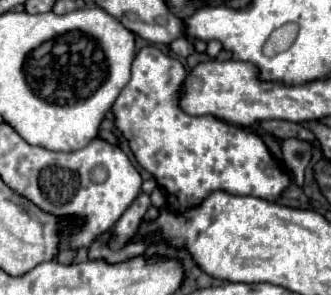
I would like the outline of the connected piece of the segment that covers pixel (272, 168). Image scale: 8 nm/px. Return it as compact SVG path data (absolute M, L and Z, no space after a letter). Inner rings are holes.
M145 46L137 52L131 68L131 80L121 90L119 98L113 104L113 114L117 118L117 128L125 134L131 144L131 150L137 156L137 162L155 176L157 184L167 194L167 204L173 212L183 212L189 206L199 204L207 194L215 190L223 190L229 194L255 196L269 202L275 202L281 192L291 184L291 176L287 170L271 156L263 140L255 134L243 132L235 124L227 124L213 116L189 116L179 106L179 94L185 80L185 68L179 60L163 54L159 48Z

